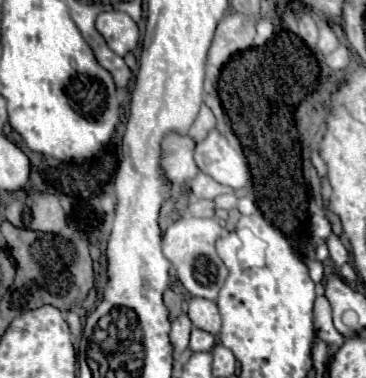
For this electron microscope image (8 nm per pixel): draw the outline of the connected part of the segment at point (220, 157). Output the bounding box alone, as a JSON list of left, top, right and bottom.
[194,121,250,189]

